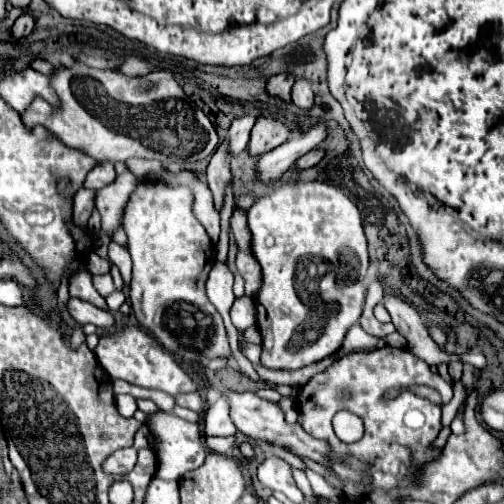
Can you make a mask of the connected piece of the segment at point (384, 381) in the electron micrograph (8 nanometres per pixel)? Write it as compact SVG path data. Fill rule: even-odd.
M378 348L372 352L356 352L344 356L342 360L328 366L324 372L316 374L306 386L298 390L296 408L302 416L302 428L308 430L314 438L326 438L340 450L340 454L356 454L370 464L368 476L372 476L372 488L392 488L392 486L408 486L410 468L422 466L440 454L440 450L432 450L432 442L440 432L440 414L442 406L448 404L453 398L453 388L440 374L432 374L430 366L414 356L408 348ZM412 386L430 386L442 396L442 404L434 404L428 398L414 394ZM398 388L396 398L386 398L386 392ZM348 392L348 396L344 396ZM348 410L362 418L364 422L364 436L356 444L344 444L338 440L332 428L332 414ZM384 444L402 444L410 450L410 460L402 456L382 454L378 452Z

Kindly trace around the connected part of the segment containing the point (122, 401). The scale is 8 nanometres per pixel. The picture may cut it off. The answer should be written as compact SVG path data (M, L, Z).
M116 396L116 406L122 416L134 416L136 400L132 396Z

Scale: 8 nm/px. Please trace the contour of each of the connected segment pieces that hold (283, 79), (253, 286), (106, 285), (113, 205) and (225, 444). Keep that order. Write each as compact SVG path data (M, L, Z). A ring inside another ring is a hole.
M276 74L276 76L270 76L268 78L266 90L268 90L268 94L280 96L284 100L290 100L292 84L294 84L294 76L292 74Z
M240 250L236 256L236 266L238 266L238 272L246 280L246 296L254 298L260 290L260 284L262 284L262 268L260 268L258 260L254 258L252 252Z
M94 276L94 286L96 286L96 290L100 292L102 298L106 298L108 294L112 294L116 290L112 276Z
M132 172L128 174L120 174L116 178L114 184L96 190L96 208L102 216L102 230L108 232L108 236L112 236L116 226L122 226L120 222L120 214L124 212L124 206L132 194L132 190L136 188L136 184L140 184L144 178L134 176Z
M230 436L230 438L206 438L206 446L208 446L210 452L226 454L226 452L232 448L234 440L236 440L234 436Z

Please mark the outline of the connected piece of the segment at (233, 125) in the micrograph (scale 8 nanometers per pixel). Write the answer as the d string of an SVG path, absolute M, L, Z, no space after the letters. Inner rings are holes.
M252 114L236 116L236 118L230 122L230 130L228 130L230 156L236 156L236 154L240 154L242 150L246 150L248 140L250 140L250 130L252 130L254 122L256 122L256 118L254 118Z

